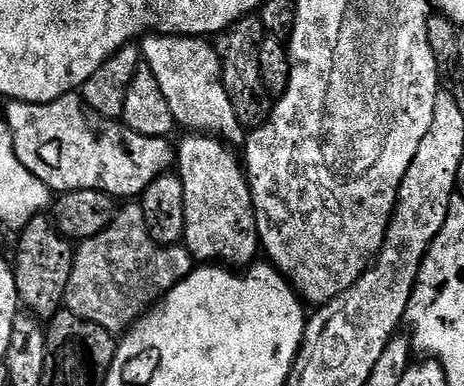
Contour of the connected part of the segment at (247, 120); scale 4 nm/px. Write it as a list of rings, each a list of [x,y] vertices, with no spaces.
[[[249,16],[238,19],[215,39],[214,45],[222,64],[222,84],[230,104],[234,104],[234,116],[238,116],[245,131],[257,130],[272,115],[274,99],[266,94],[259,67],[259,48],[266,35],[259,17]]]

